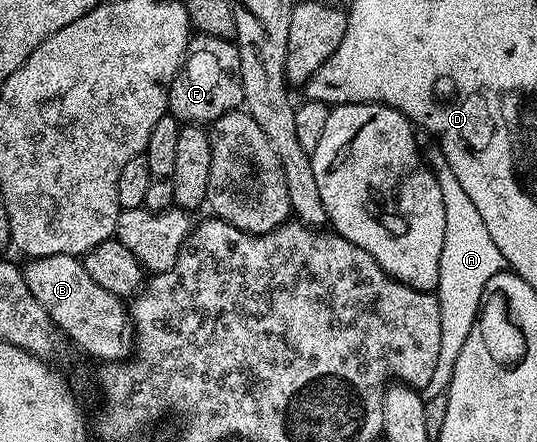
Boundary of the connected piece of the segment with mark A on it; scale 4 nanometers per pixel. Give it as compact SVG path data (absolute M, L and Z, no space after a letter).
M428 141L428 144L423 144L422 154L438 181L438 189L442 189L443 208L446 209L445 240L442 243L441 264L438 265L438 281L434 290L438 309L442 313L442 342L438 366L434 368L430 381L422 388L424 398L429 399L447 392L458 361L458 353L462 353L463 342L466 337L470 337L470 329L480 314L480 302L486 289L486 281L505 270L506 264L502 253L498 253L498 245L490 241L486 221L482 221L474 201L470 201L470 197L466 197L466 189L458 185L458 177L454 177L454 169L450 169L442 149L435 141Z

